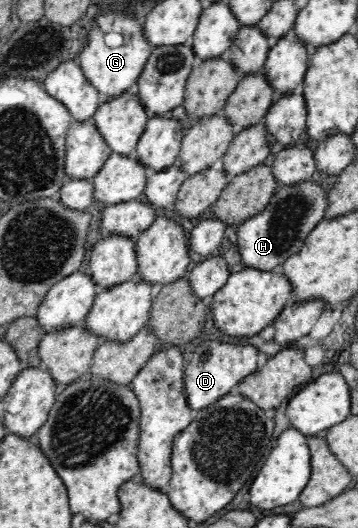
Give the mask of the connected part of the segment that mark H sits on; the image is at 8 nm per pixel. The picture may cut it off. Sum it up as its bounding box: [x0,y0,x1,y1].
[237,180,328,270]

